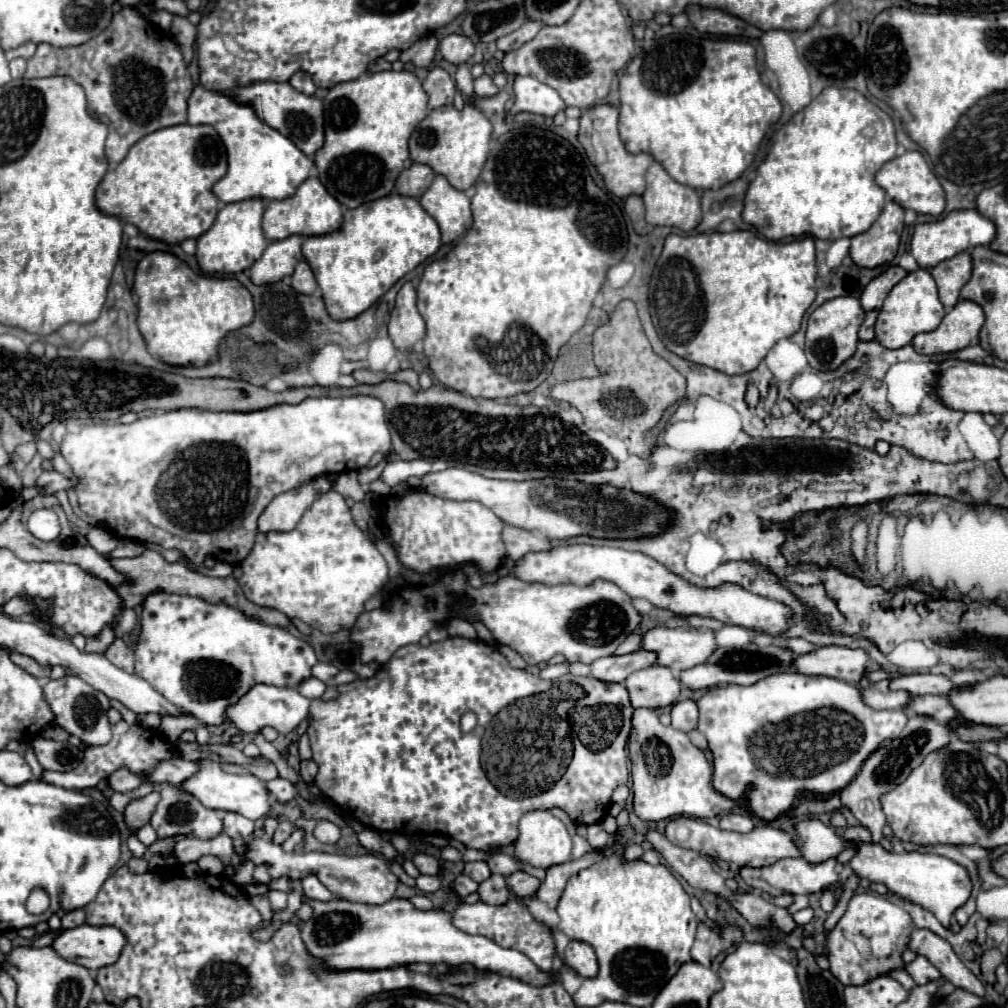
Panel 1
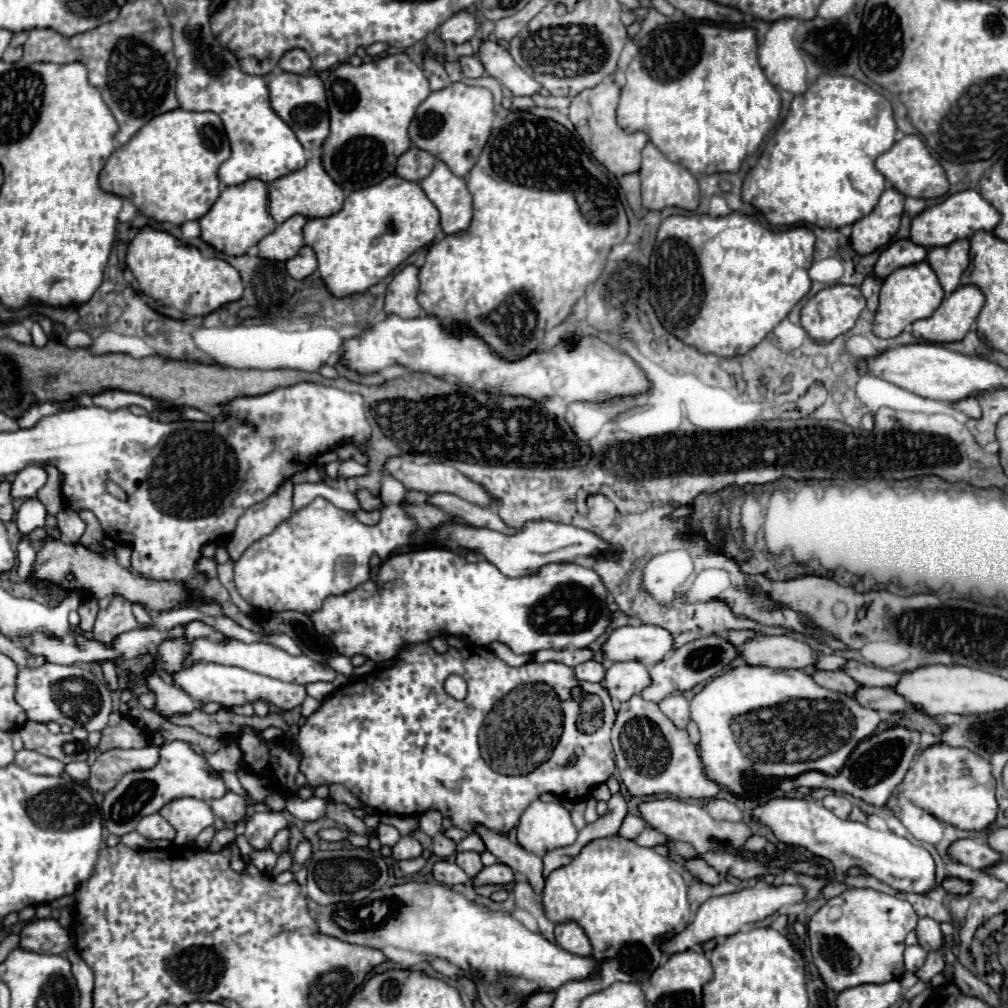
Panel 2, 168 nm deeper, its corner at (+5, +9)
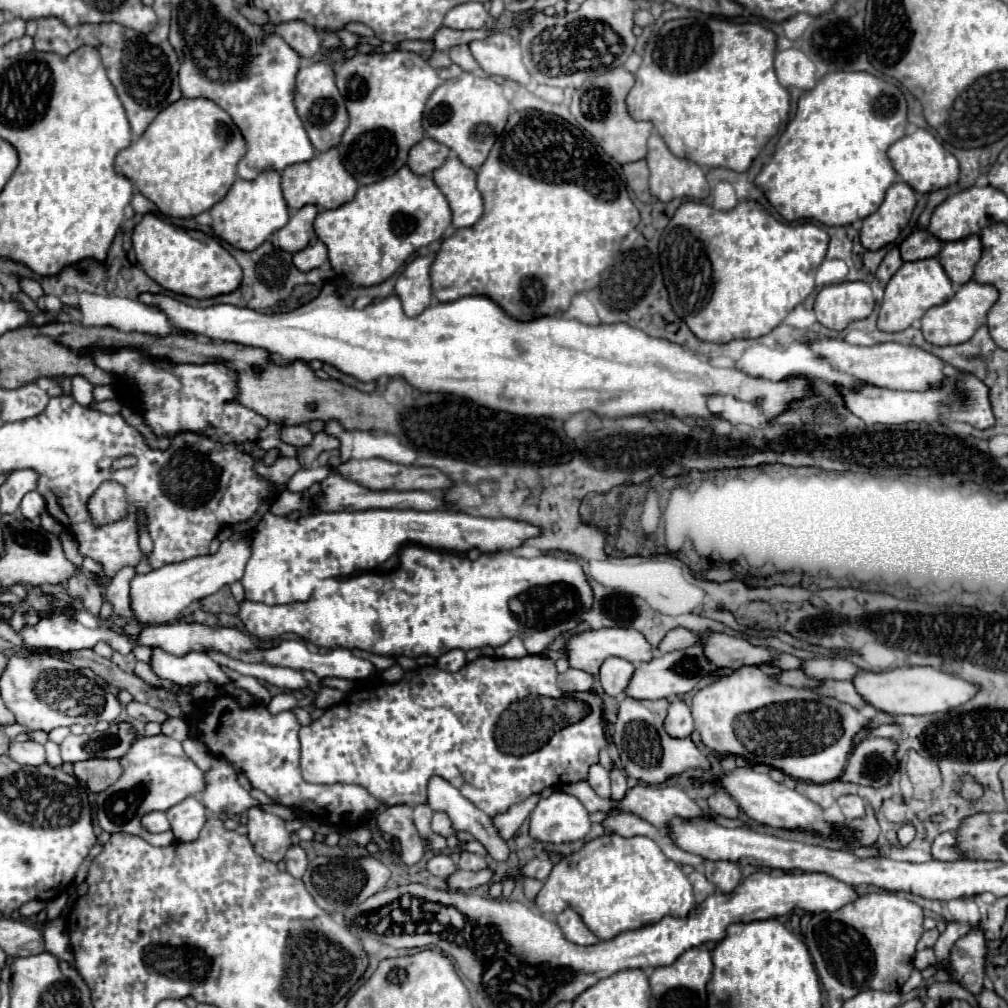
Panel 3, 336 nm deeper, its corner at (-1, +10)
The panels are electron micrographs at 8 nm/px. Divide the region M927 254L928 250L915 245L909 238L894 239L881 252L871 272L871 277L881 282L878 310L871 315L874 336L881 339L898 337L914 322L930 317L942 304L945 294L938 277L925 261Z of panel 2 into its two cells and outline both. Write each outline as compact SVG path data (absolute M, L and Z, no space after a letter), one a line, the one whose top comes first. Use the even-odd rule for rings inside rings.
M908 239L893 240L889 246L881 252L876 261L871 277L875 277L883 282L890 273L906 267L907 265L915 265L924 261L928 254L928 250L920 245L915 245L913 241Z
M927 261L896 269L881 282L878 310L871 315L874 336L881 339L898 337L914 322L930 317L942 304L943 298L942 286Z

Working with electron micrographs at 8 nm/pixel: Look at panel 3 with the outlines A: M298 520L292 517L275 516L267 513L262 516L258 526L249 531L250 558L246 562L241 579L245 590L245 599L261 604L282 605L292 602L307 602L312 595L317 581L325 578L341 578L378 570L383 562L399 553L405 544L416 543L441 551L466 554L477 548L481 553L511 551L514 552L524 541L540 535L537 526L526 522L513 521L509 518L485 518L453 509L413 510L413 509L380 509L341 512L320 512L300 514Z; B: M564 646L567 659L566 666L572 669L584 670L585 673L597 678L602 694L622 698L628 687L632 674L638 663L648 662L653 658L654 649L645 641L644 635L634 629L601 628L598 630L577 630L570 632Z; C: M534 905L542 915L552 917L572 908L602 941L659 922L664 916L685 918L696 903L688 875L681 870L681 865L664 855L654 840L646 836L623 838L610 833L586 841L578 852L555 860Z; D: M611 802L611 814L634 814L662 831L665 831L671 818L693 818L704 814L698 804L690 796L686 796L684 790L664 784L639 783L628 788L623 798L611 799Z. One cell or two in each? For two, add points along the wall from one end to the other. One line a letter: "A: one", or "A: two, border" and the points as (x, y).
A: one
B: two, border (636, 665), (621, 657), (608, 656), (599, 665), (596, 673), (597, 677)
C: one
D: one

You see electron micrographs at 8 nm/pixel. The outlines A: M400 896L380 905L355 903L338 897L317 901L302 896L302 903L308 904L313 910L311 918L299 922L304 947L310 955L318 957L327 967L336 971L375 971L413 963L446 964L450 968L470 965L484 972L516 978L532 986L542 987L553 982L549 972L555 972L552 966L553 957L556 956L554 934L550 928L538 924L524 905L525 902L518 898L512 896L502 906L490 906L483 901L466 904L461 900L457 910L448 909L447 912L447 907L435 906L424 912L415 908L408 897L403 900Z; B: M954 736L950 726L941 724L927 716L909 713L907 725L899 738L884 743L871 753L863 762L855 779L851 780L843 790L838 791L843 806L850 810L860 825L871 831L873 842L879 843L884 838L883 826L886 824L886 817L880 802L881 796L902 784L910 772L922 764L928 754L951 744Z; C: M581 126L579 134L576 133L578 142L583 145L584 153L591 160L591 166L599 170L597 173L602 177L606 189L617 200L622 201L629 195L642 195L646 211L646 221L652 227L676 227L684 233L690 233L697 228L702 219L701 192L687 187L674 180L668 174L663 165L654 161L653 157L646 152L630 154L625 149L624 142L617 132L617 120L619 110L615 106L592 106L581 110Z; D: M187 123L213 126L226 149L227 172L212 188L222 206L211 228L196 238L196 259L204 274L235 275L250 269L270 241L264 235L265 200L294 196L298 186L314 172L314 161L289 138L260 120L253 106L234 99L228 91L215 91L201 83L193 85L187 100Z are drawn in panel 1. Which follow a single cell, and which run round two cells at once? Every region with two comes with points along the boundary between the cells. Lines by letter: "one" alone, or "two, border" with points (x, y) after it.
A: two, border (451, 910), (452, 922), (463, 931), (486, 935), (505, 947), (518, 949), (548, 972)
B: one
C: two, border (654, 161), (644, 173), (645, 187), (642, 195)
D: two, border (264, 200), (262, 198), (247, 198), (222, 204)

